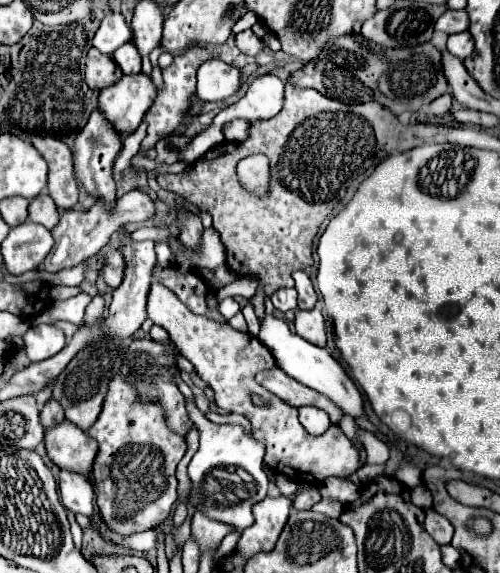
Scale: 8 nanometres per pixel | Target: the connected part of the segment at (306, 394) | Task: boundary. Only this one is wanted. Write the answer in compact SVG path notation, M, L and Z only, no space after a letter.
M273 367L269 371L259 373L257 375L257 383L263 385L265 389L269 389L271 393L275 393L285 403L293 405L293 407L313 405L313 407L325 409L333 425L339 425L339 421L343 417L343 411L339 407L335 407L325 395L319 395L317 391L313 391L309 387L303 387L301 383L289 379L289 375L285 375L279 367Z

